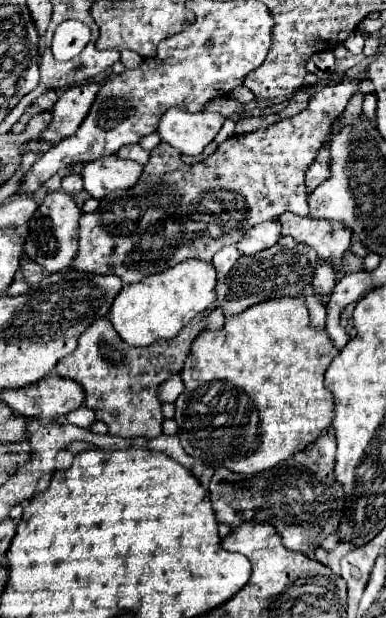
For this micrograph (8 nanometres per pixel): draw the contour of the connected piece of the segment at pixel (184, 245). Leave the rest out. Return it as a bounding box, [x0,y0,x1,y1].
[73,79,359,283]

